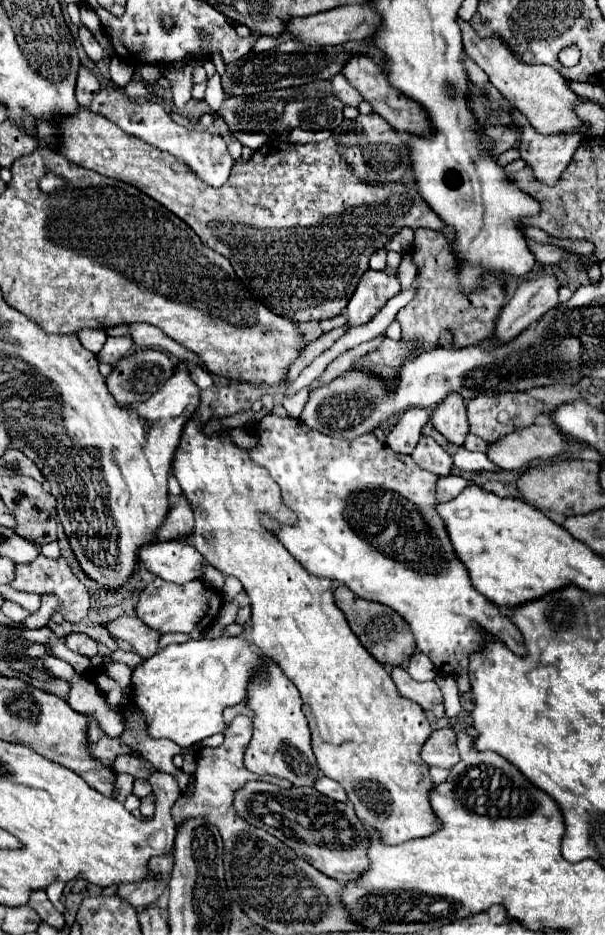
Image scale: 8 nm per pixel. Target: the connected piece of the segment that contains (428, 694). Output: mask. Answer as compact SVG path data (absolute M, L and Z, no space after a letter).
M393 667L391 669L391 679L397 685L397 691L401 697L415 701L421 705L425 711L435 713L435 717L443 717L443 697L435 681L415 681L403 667Z

